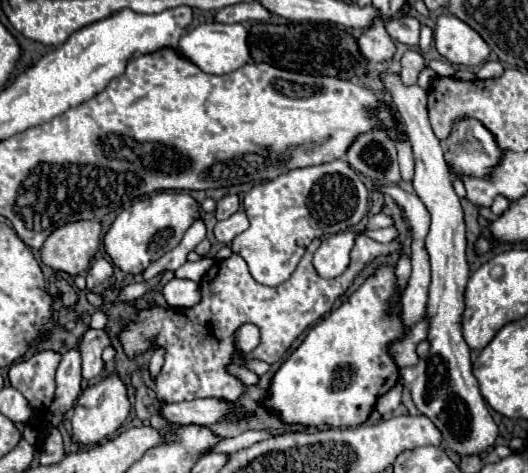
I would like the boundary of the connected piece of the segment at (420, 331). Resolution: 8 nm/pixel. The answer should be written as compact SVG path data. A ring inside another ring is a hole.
M425 318L421 322L417 322L415 326L409 328L409 332L405 332L399 340L391 342L387 346L387 352L395 358L395 364L399 368L405 368L405 366L413 366L417 364L417 354L415 354L415 346L425 340L427 336L427 322Z

